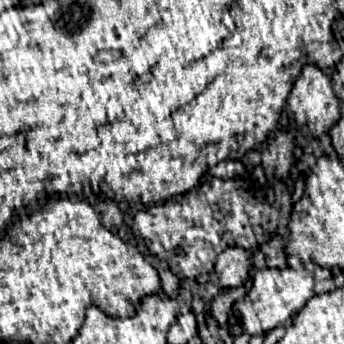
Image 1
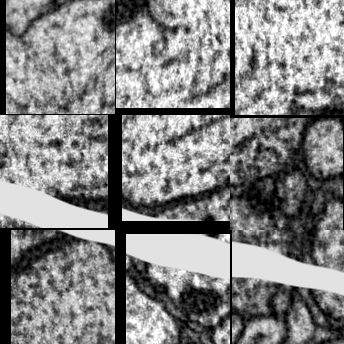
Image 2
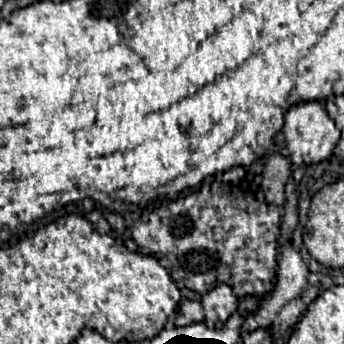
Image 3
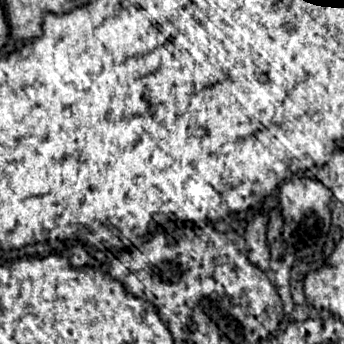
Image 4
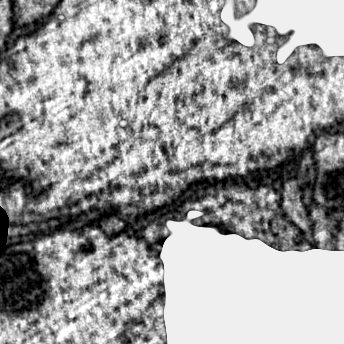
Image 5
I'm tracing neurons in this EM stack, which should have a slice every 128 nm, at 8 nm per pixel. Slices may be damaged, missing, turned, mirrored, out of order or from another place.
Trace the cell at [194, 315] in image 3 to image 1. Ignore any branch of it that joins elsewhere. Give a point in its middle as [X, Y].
[182, 331]

